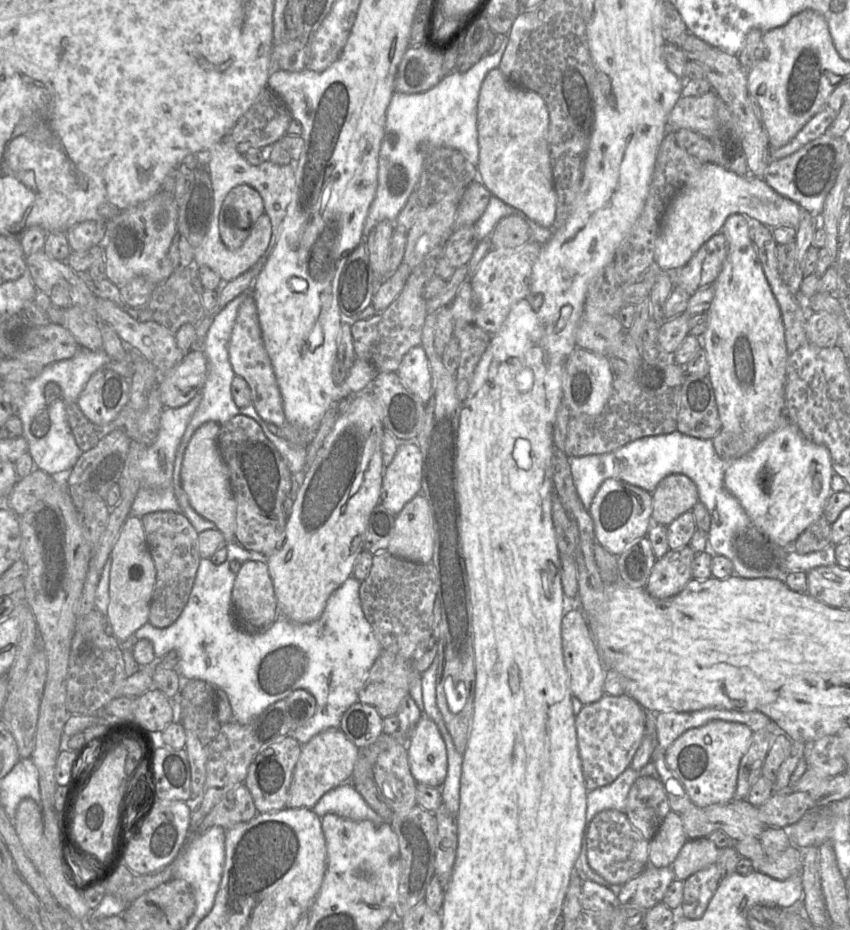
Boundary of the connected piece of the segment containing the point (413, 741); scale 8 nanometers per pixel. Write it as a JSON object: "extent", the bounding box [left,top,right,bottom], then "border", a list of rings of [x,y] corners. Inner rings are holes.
{"extent":[407,714,447,788],"border":[[[422,714],[407,742],[411,773],[418,784],[441,788],[447,775],[447,750],[435,722]]]}

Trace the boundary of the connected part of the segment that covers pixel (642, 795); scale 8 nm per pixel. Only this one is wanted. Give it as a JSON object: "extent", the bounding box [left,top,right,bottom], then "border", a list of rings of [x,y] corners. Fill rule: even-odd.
{"extent":[626,776,670,840],"border":[[[650,776],[635,780],[628,794],[626,815],[645,840],[653,839],[670,811],[667,790],[660,780]]]}

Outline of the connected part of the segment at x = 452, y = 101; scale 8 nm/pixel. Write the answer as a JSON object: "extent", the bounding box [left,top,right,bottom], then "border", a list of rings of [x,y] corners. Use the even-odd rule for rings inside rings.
{"extent":[363,35,508,239],"border":[[[508,35],[499,50],[493,55],[485,55],[467,72],[460,73],[454,69],[445,75],[433,88],[416,94],[394,92],[386,112],[385,136],[382,140],[378,158],[378,185],[374,199],[369,207],[364,226],[363,239],[381,221],[395,222],[398,214],[405,206],[409,196],[416,191],[419,183],[422,166],[426,155],[437,147],[450,147],[460,151],[467,161],[476,166],[479,162],[478,144],[478,97],[486,75],[493,69],[499,68],[502,57],[508,46]],[[397,133],[398,141],[395,145],[390,143],[390,134]]]}

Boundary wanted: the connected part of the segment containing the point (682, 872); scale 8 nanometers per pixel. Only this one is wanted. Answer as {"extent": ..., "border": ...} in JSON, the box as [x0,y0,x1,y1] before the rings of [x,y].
{"extent":[672,838,721,881],"border":[[[708,838],[688,839],[672,864],[676,879],[685,881],[692,874],[716,863],[721,850]]]}

